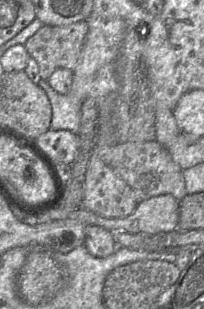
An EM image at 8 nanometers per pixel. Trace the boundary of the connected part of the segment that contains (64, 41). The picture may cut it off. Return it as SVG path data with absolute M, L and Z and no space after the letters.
M86 20L63 26L43 24L24 43L38 64L41 79L47 80L58 68L74 70L88 30Z

